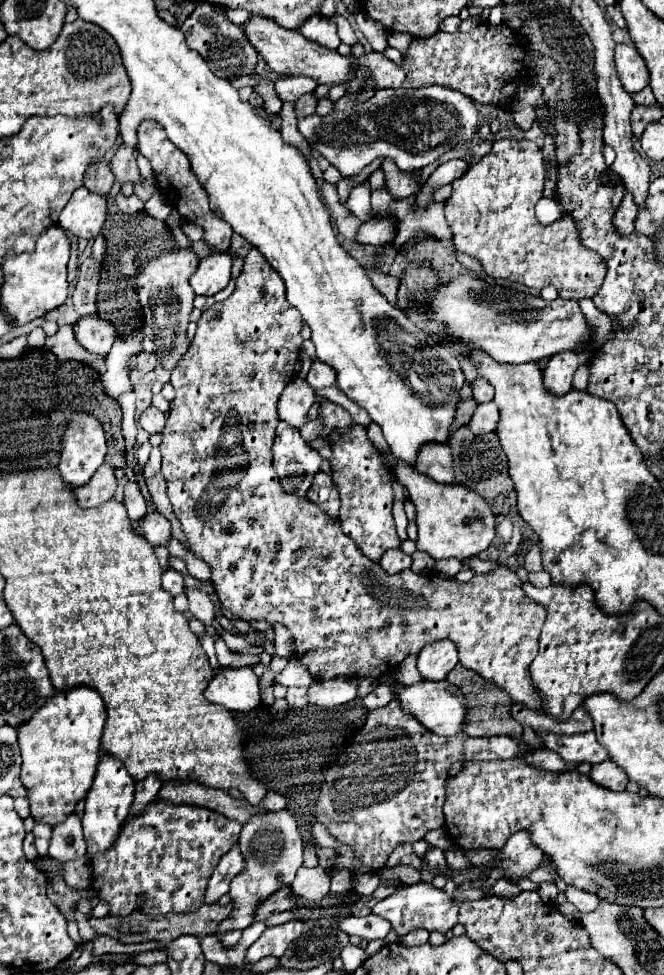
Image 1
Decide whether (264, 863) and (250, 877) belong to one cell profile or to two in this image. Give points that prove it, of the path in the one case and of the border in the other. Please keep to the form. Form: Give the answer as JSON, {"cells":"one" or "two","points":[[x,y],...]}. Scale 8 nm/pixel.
{"cells":"one","points":[[261,872]]}

